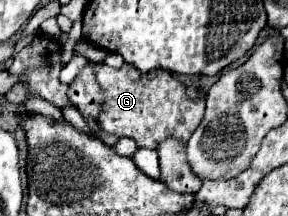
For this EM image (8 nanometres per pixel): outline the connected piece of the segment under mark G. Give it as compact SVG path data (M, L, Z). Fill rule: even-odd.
M92 63L92 67L94 67L96 81L100 85L100 91L104 95L104 105L98 115L98 125L106 133L112 133L118 137L130 137L136 141L138 147L148 147L148 149L158 149L158 145L170 137L178 139L186 145L190 135L194 133L194 129L198 127L198 123L204 117L204 103L206 103L204 97L192 99L188 95L188 87L174 73L170 73L166 69L154 69L152 73L142 73L130 63L124 63L120 69L114 69L106 63Z

